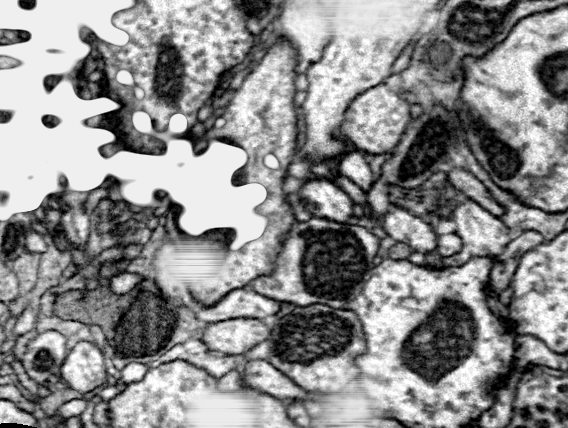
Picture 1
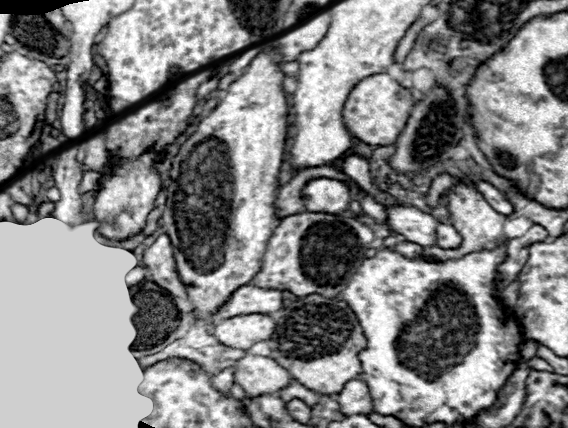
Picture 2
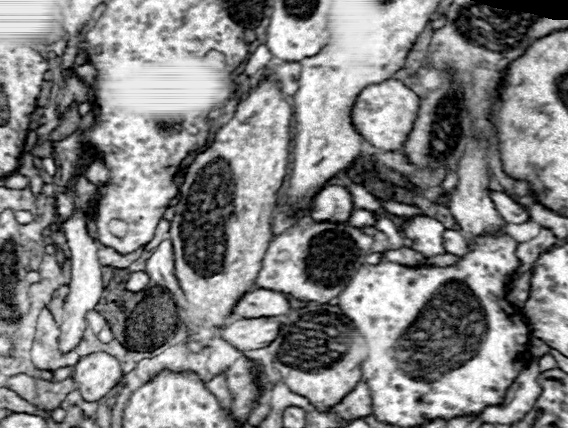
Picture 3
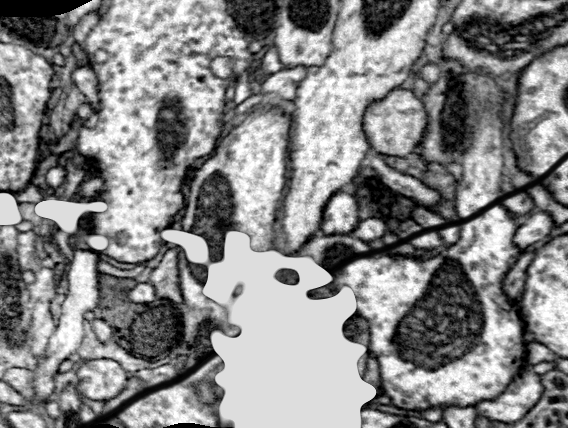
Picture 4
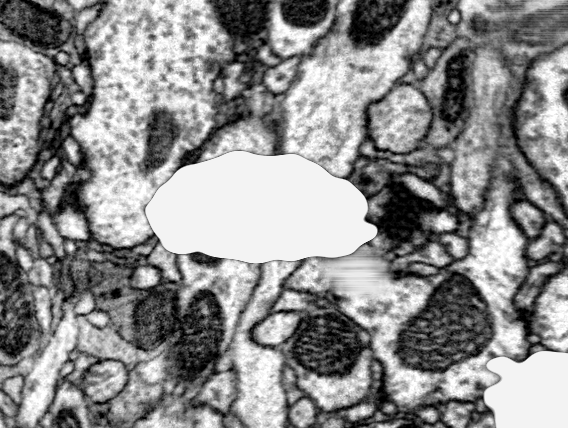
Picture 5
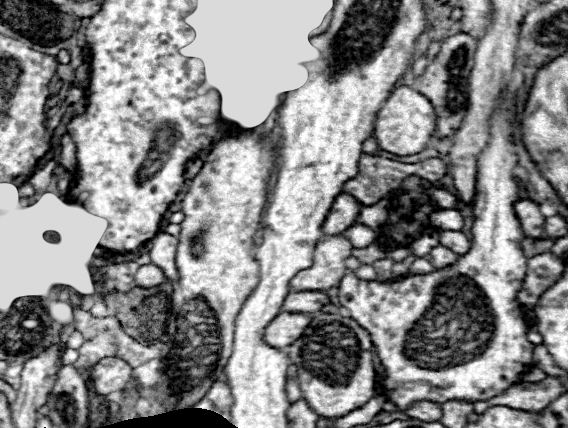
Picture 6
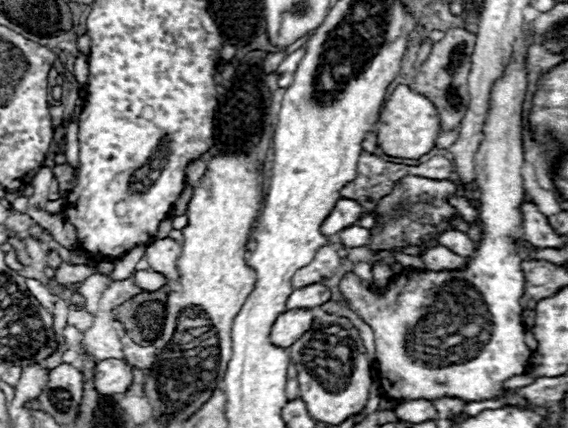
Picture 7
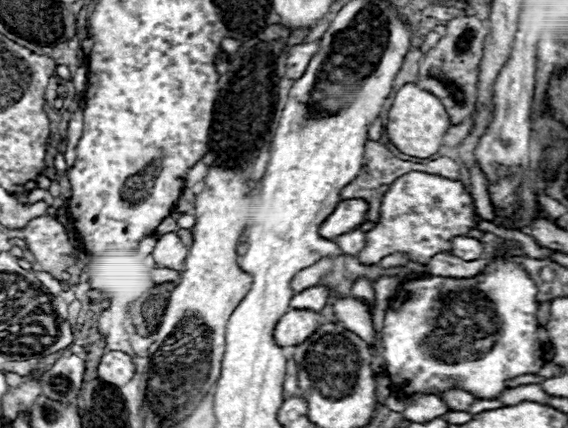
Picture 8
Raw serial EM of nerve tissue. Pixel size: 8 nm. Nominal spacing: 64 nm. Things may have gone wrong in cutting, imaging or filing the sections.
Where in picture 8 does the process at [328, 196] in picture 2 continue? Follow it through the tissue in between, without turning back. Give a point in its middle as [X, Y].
[350, 214]

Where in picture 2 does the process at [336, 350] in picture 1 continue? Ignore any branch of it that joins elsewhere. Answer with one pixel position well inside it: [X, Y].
[318, 341]

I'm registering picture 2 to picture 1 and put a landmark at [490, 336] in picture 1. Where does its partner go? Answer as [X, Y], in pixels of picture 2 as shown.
[490, 334]

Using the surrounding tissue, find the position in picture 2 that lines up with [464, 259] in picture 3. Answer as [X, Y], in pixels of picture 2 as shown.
[459, 254]

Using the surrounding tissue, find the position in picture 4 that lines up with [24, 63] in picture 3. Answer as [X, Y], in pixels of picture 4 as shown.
[26, 67]

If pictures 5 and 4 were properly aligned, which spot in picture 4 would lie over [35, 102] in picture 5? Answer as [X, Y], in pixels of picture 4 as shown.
[36, 110]

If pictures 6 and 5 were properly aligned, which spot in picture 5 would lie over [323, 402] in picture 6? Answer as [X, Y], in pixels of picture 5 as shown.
[324, 400]

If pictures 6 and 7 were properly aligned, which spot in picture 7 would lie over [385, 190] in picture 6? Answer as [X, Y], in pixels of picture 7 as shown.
[384, 191]

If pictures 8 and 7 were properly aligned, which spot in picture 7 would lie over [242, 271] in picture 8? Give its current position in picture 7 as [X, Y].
[244, 272]

